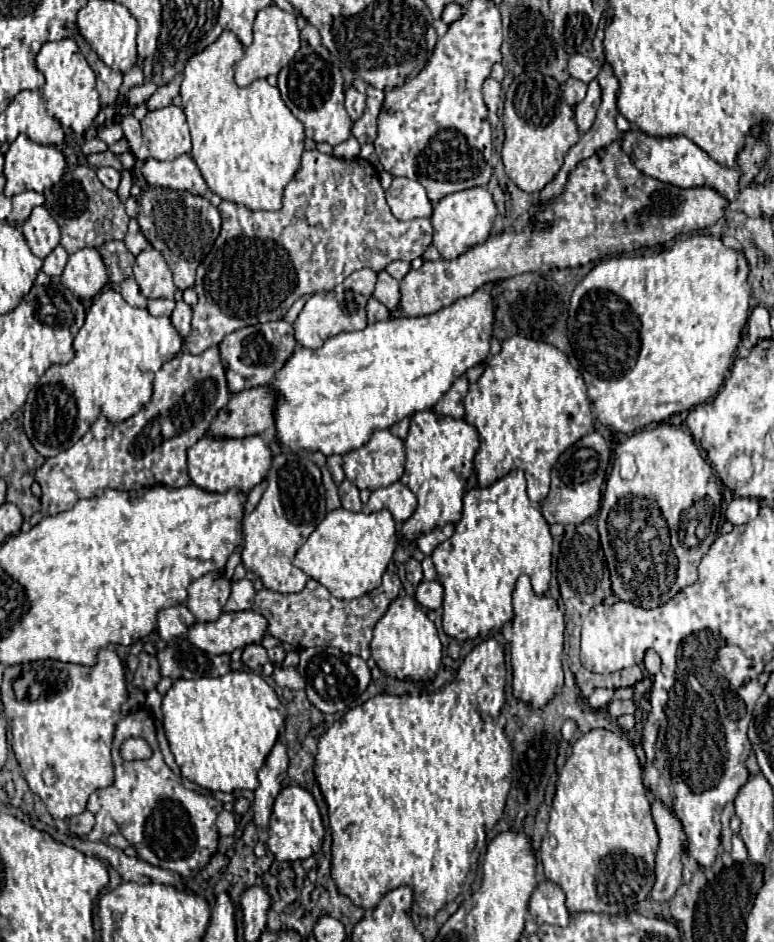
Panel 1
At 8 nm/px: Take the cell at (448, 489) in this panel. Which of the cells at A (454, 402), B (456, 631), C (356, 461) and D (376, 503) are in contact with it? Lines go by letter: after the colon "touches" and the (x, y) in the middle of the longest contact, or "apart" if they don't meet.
A: touches (446, 415)
B: touches (462, 503)
C: touches (404, 460)
D: touches (415, 498)

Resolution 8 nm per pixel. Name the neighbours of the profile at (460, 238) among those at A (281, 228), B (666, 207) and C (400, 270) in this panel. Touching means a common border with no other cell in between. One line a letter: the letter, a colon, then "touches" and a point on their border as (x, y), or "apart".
A: touches (432, 230)
B: touches (467, 250)
C: apart

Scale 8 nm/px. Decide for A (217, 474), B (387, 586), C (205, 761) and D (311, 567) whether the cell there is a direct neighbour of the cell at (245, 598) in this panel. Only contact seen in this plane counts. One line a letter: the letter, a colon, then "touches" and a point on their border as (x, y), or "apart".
A: apart
B: touches (253, 600)
C: apart
D: apart

